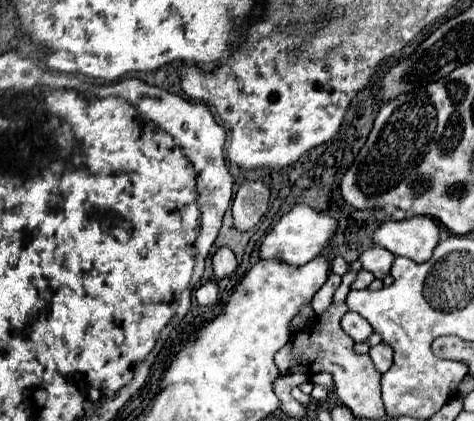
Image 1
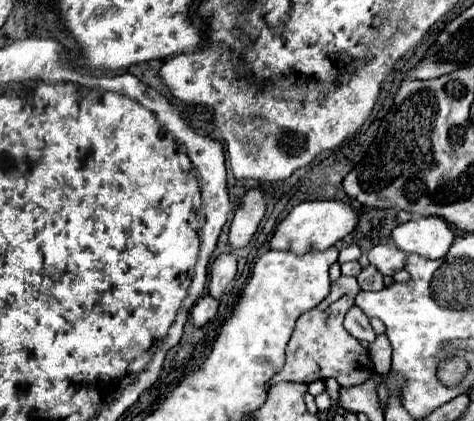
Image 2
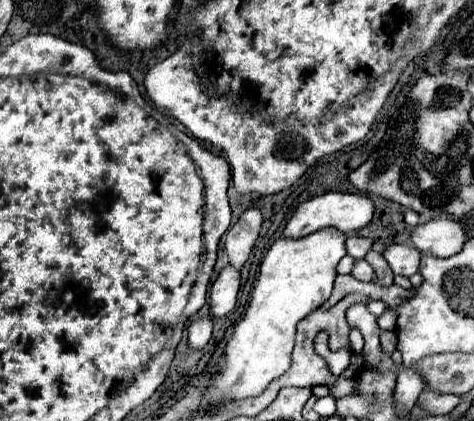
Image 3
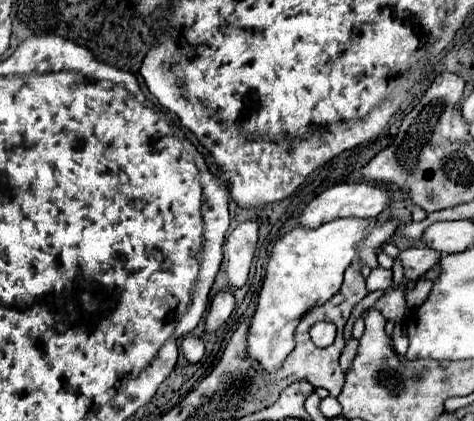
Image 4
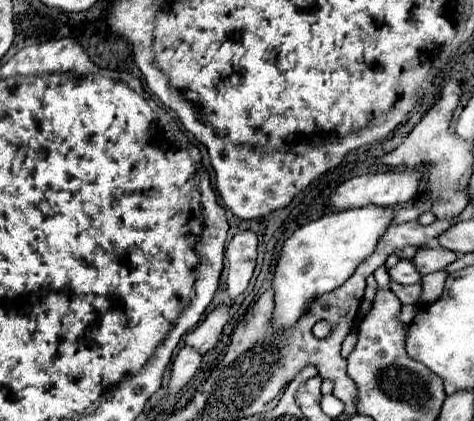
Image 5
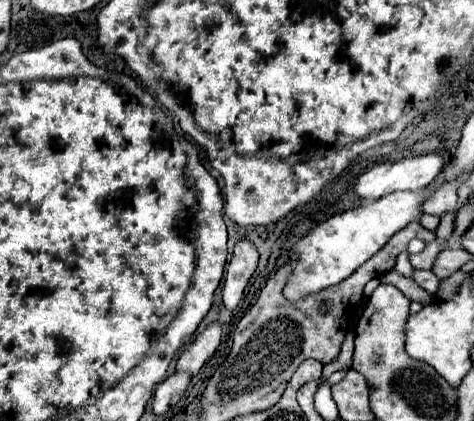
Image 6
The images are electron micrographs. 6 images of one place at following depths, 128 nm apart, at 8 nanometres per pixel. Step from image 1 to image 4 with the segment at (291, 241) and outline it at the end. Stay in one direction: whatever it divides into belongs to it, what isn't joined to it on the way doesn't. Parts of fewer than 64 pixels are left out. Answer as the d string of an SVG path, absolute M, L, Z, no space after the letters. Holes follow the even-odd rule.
M358 182L358 184L336 184L328 190L324 190L320 196L316 196L300 214L298 224L304 228L318 228L330 220L336 218L376 218L386 206L390 204L390 194L380 188L380 186L372 186L366 182Z

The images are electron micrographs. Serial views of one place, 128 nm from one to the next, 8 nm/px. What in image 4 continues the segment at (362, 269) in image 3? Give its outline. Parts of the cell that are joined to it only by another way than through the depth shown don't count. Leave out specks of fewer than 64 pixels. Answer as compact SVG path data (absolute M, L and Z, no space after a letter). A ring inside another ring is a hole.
M374 268L370 272L370 276L366 278L366 284L368 284L368 290L374 292L374 290L386 290L390 284L392 284L392 270L384 270L384 268Z

